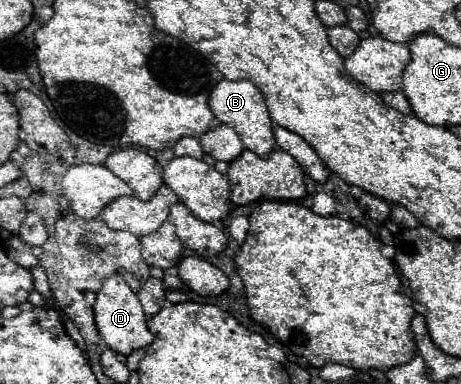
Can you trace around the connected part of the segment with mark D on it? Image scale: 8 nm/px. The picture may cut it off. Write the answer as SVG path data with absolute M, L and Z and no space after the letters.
M118 273L108 277L102 289L98 291L98 297L94 303L94 315L96 315L96 327L102 341L116 353L130 355L132 351L148 347L154 341L154 333L150 333L146 327L146 313L142 309L138 295L128 287L124 277Z

